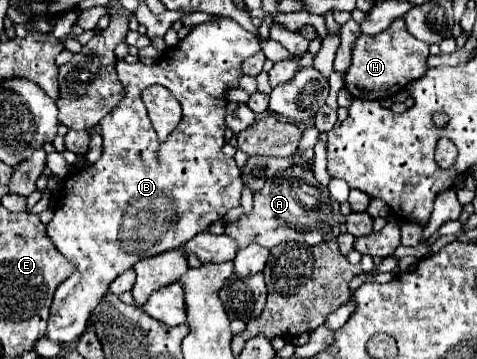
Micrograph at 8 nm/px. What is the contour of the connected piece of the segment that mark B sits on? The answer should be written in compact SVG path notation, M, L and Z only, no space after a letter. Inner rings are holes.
M217 17L209 23L195 25L177 47L171 47L165 57L153 65L129 65L123 59L117 63L117 75L127 89L127 97L117 105L117 109L113 109L113 113L103 119L103 153L97 163L65 177L59 191L55 217L47 223L47 235L51 237L53 245L67 257L67 261L75 265L75 273L57 287L45 337L57 343L77 341L79 335L87 329L89 313L109 289L109 281L145 257L181 247L193 235L205 231L213 221L219 221L229 209L239 207L243 189L241 171L235 161L225 157L221 151L225 143L223 117L227 103L223 95L225 89L237 87L237 81L243 75L243 59L255 55L257 51L259 43L253 33L245 31L231 17ZM155 83L167 87L183 105L181 123L161 145L141 101L141 91Z

